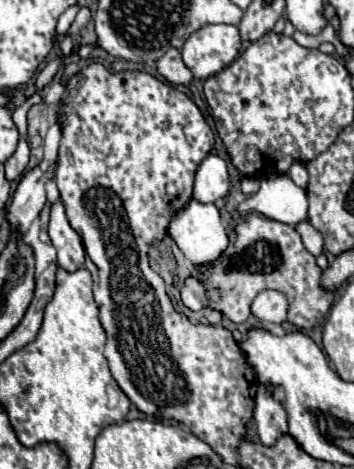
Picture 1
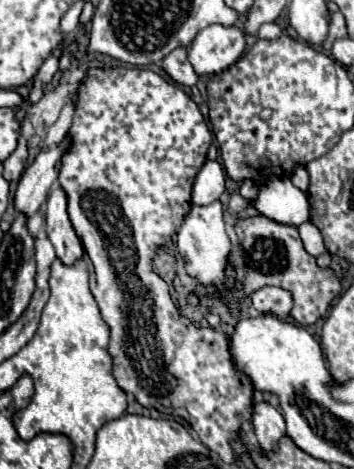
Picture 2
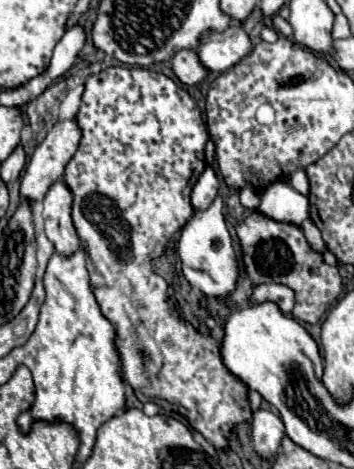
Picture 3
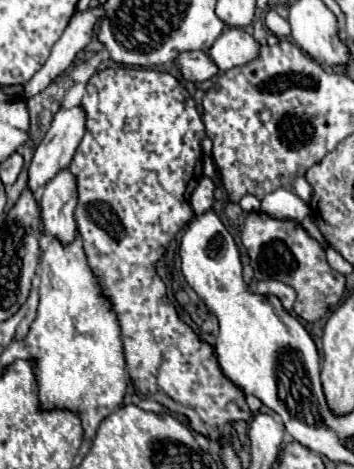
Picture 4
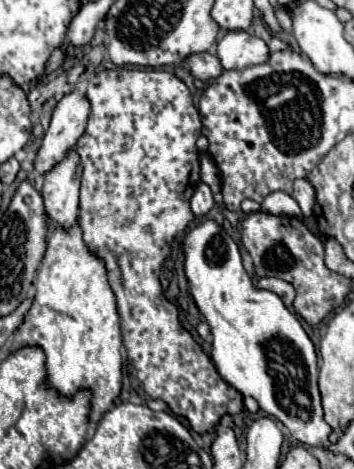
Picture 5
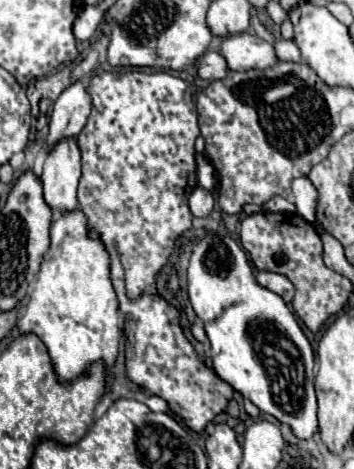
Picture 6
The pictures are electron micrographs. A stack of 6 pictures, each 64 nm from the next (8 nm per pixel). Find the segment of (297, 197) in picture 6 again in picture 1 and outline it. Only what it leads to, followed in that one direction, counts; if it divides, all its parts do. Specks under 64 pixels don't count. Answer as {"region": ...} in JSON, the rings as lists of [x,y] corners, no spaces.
{"region":[[[294,162],[294,164],[292,164],[292,168],[288,170],[288,176],[294,180],[294,184],[296,184],[296,186],[306,188],[306,184],[308,184],[308,172],[306,172],[306,166],[304,166],[304,164]]]}

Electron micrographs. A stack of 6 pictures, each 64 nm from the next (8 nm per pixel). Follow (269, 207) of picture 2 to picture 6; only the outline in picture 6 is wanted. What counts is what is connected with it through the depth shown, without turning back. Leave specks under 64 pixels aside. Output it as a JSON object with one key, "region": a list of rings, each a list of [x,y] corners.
{"region":[[[276,196],[264,206],[264,210],[270,210],[270,212],[296,212],[296,206],[292,202],[288,202],[286,198]]]}

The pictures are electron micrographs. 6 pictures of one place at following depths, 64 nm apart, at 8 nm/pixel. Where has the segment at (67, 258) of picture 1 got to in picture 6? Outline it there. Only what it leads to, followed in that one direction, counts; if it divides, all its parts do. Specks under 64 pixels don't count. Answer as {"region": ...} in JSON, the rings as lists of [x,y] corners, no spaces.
{"region":[[[62,138],[48,152],[44,172],[44,198],[56,212],[74,210],[78,206],[76,188],[80,180],[80,150],[76,138]]]}

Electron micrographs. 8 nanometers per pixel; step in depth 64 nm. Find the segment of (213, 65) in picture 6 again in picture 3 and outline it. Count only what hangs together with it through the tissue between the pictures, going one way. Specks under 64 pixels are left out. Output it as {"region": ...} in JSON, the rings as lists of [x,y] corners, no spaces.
{"region":[[[180,50],[170,60],[174,74],[180,78],[182,84],[198,84],[208,76],[208,68],[202,66],[196,50]]]}

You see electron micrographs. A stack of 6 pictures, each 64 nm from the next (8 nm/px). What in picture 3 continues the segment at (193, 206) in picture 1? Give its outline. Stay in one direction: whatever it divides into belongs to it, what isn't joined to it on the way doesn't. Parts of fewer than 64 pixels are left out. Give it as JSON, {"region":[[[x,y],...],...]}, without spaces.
{"region":[[[220,195],[204,212],[194,212],[194,216],[182,228],[182,236],[178,240],[178,254],[182,260],[182,272],[190,286],[198,288],[206,298],[226,302],[226,296],[230,296],[230,292],[234,292],[238,284],[240,268],[236,252],[232,248],[232,236],[224,222],[224,202]]]}

